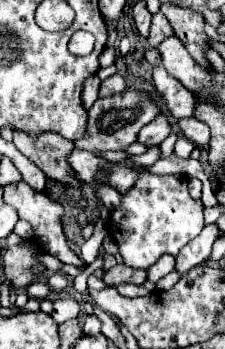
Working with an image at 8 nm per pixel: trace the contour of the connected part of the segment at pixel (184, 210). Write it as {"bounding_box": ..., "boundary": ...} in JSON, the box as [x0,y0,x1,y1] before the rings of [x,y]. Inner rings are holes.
{"bounding_box":[98,160,204,268],"boundary":[[[124,160],[124,162],[112,162],[98,170],[98,180],[106,182],[108,170],[114,166],[128,166],[138,170],[138,178],[130,190],[122,194],[120,208],[110,212],[108,218],[108,232],[120,246],[120,254],[124,256],[124,264],[136,266],[136,268],[148,268],[156,264],[156,260],[164,254],[178,256],[182,246],[186,246],[200,230],[204,228],[204,216],[202,216],[202,202],[194,200],[188,194],[188,178],[182,174],[150,174],[146,166],[140,166],[136,162]]]}

